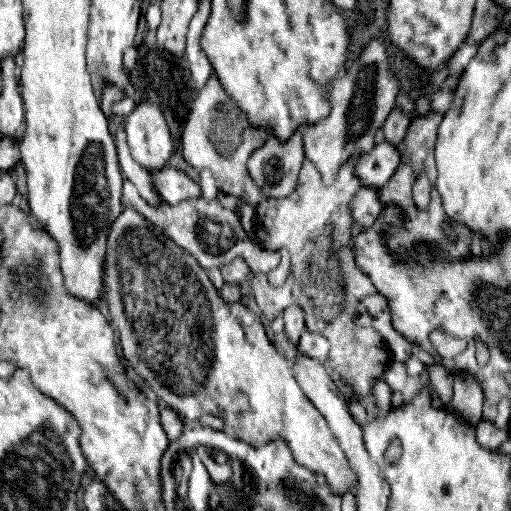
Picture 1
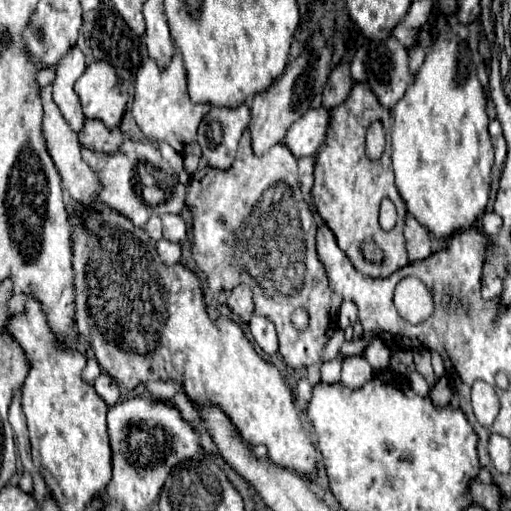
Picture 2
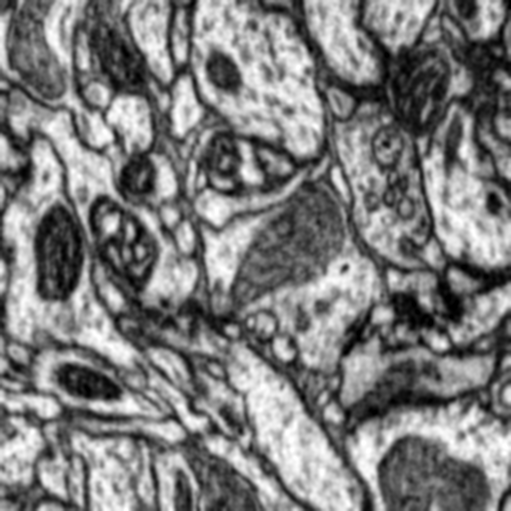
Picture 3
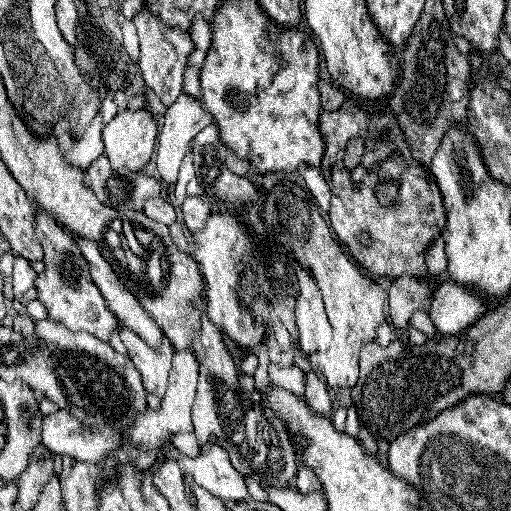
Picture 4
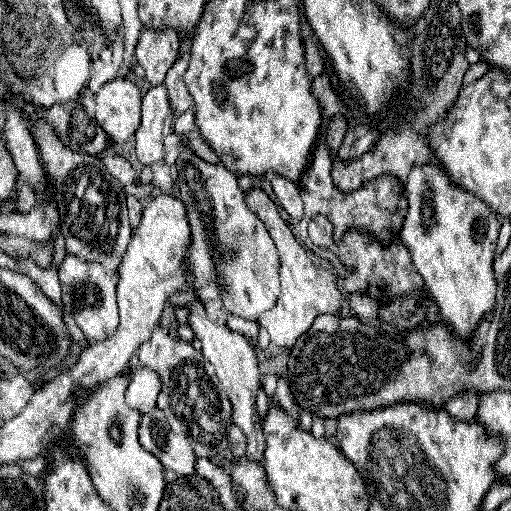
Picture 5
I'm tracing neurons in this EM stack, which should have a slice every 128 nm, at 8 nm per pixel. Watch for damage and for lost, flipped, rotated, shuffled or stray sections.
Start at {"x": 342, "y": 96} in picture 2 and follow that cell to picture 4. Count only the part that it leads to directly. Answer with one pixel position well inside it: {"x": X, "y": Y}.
{"x": 332, "y": 98}

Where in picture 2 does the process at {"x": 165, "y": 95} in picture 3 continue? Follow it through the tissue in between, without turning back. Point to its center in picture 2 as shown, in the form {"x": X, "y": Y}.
{"x": 162, "y": 109}

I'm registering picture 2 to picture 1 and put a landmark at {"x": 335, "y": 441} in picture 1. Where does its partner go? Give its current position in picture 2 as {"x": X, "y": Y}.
{"x": 285, "y": 411}

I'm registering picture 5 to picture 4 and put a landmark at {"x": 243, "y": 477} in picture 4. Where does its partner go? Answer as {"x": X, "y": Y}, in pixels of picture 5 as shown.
{"x": 179, "y": 440}

